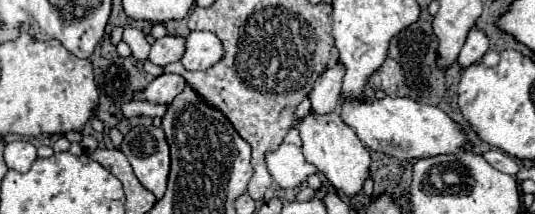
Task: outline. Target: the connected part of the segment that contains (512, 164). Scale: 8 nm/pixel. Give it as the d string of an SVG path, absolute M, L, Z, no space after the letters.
M492 149L492 151L484 153L482 157L484 157L494 169L498 169L498 171L502 171L502 173L508 173L508 175L516 175L516 173L518 173L518 163L516 163L508 153L504 153L504 151Z

